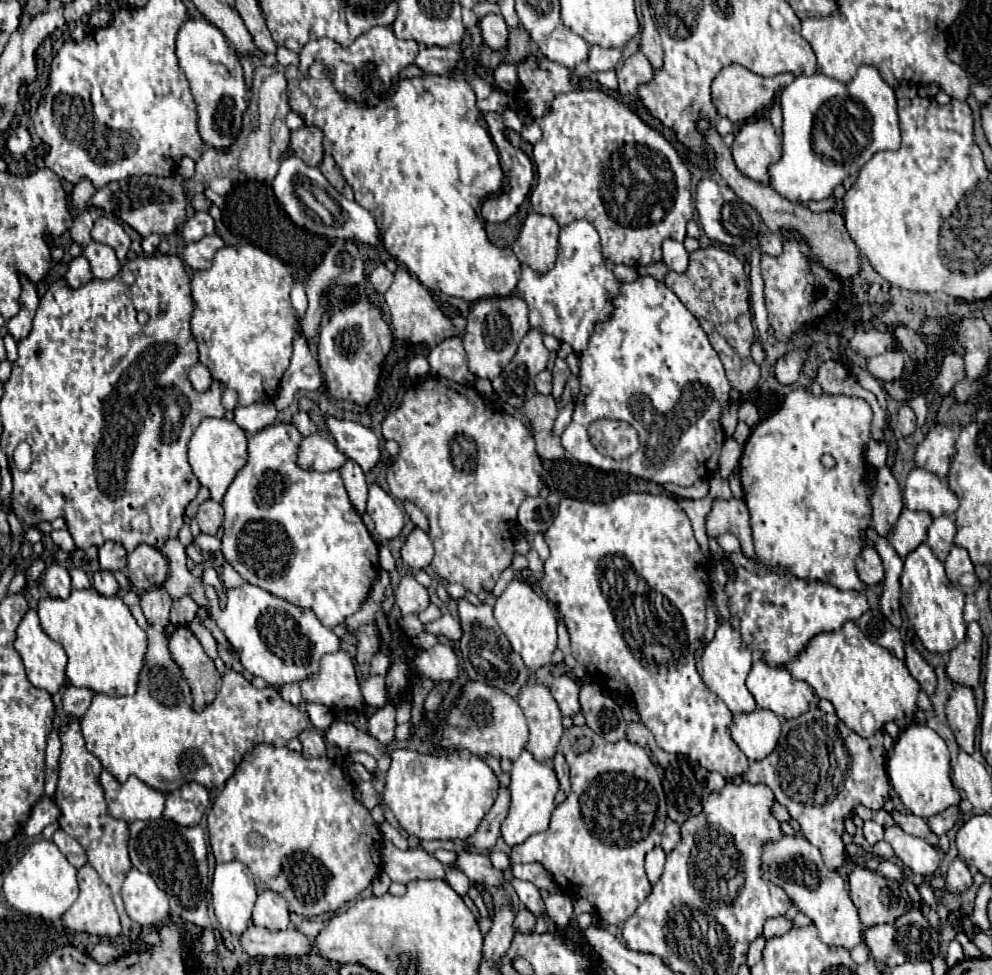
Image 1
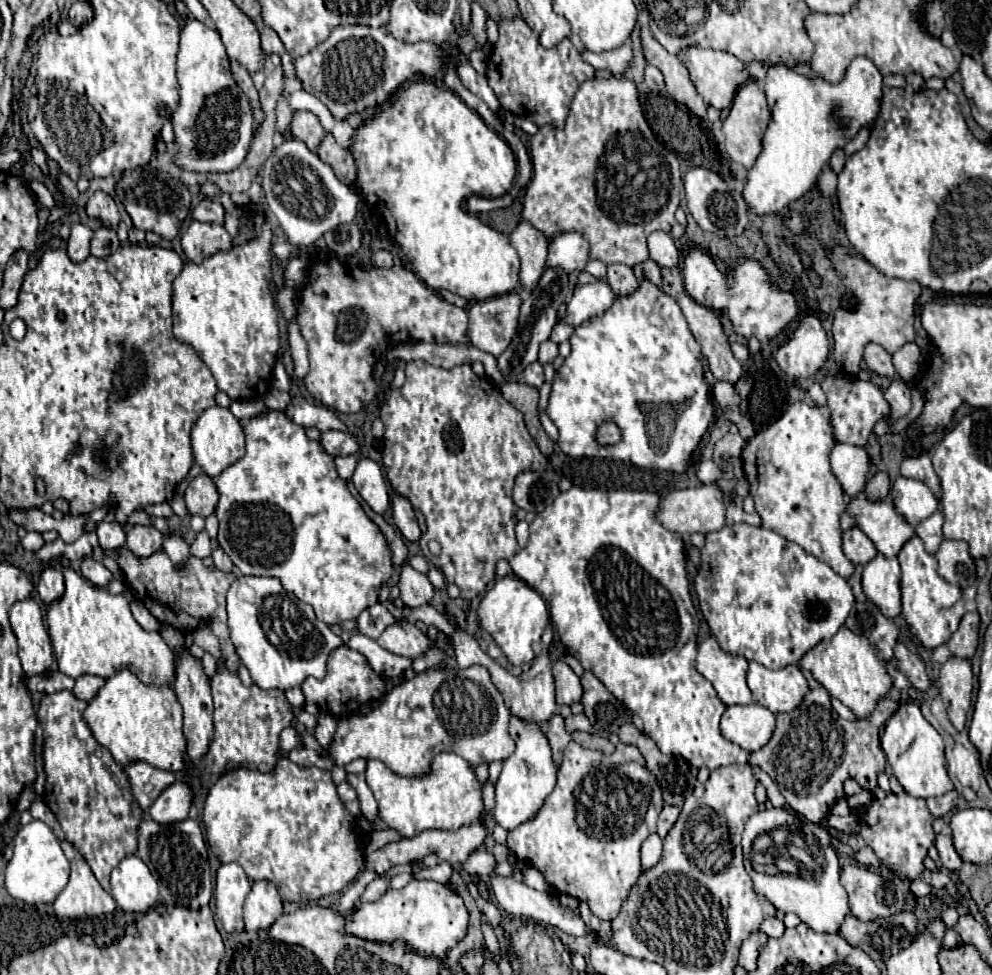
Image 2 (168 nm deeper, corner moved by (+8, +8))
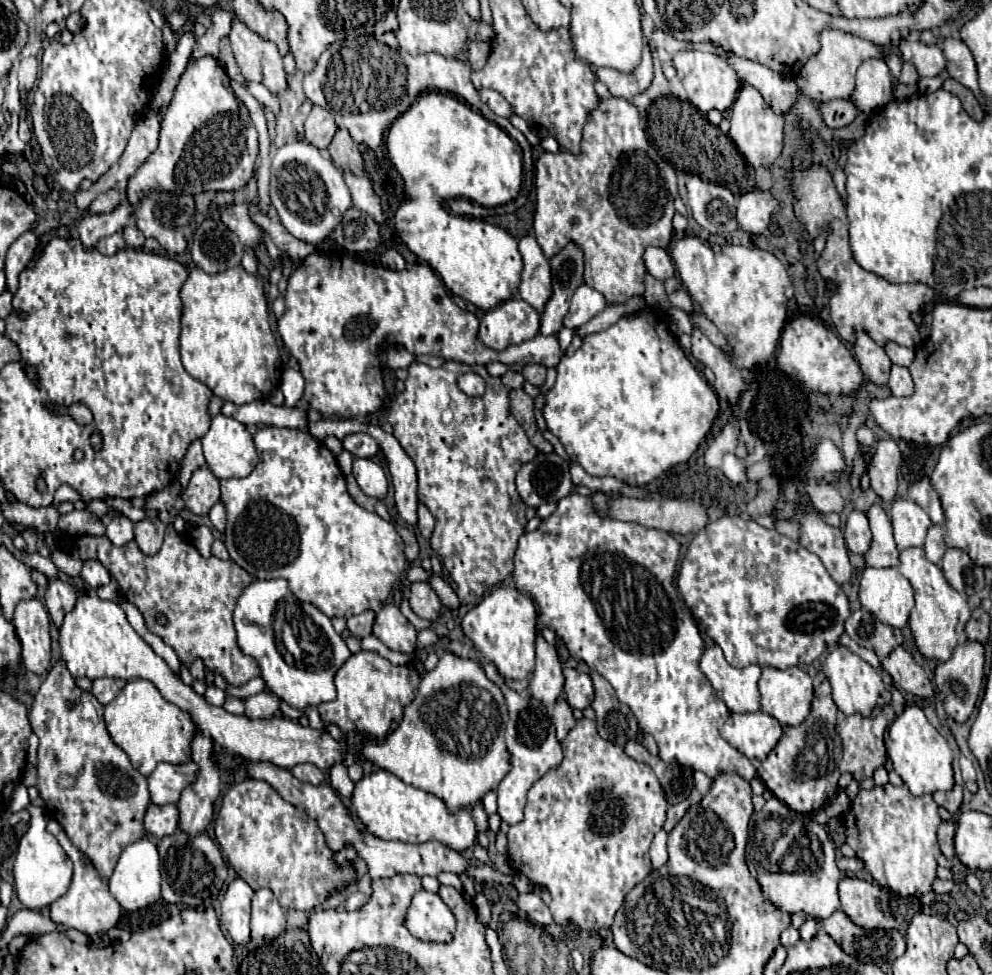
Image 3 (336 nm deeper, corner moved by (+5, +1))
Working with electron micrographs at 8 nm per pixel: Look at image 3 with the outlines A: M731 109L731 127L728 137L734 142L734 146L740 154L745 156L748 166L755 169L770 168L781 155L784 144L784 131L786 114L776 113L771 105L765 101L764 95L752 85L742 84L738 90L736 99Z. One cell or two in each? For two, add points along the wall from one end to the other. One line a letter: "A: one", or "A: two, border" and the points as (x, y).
A: one

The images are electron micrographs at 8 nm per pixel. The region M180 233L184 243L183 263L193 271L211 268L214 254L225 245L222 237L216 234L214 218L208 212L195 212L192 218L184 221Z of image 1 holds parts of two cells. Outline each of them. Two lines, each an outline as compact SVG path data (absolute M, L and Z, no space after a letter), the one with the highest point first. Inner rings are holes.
M195 212L192 218L188 218L184 221L180 233L182 243L184 244L196 242L205 235L213 235L216 233L214 218L210 216L208 212Z
M216 233L205 235L196 242L184 244L181 251L183 263L193 271L207 270L211 268L216 251L224 245L224 240Z

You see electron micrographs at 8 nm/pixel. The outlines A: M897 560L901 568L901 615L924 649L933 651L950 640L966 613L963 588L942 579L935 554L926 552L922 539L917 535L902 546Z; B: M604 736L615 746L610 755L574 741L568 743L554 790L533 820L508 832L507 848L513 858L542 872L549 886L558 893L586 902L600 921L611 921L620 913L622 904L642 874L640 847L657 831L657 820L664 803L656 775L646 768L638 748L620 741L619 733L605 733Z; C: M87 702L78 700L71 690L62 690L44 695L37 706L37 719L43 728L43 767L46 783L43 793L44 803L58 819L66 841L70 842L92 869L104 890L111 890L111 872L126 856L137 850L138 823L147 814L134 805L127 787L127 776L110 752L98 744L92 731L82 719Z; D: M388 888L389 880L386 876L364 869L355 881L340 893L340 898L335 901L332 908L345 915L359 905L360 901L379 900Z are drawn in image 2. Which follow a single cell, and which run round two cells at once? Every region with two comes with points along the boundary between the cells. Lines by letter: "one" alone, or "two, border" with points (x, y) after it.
A: one
B: one
C: one
D: two, border (381, 875), (375, 877), (364, 888), (360, 895), (360, 900)

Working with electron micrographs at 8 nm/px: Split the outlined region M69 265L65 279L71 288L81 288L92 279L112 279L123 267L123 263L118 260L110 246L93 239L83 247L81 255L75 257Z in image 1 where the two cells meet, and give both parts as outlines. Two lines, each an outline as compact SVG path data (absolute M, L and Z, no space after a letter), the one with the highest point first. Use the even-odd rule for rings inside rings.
M93 239L86 247L83 247L81 255L86 256L90 261L94 279L112 279L121 272L123 267L123 263L118 260L115 251L110 246Z
M80 255L75 257L69 265L65 279L66 283L69 284L71 288L81 288L81 286L90 283L90 280L94 279L90 261L87 260L86 256Z

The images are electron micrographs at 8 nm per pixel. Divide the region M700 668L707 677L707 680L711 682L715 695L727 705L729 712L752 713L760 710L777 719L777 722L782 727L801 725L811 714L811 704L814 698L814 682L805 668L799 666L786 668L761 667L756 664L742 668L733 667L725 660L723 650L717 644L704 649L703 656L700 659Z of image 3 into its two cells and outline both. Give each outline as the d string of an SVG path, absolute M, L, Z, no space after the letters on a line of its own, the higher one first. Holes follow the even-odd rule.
M717 644L705 648L700 659L700 668L715 695L727 705L732 713L752 713L761 709L758 682L762 667L751 664L733 667L725 660L723 650Z
M791 666L786 668L762 667L761 678L758 682L761 709L768 713L782 727L801 725L809 714L814 698L814 682L805 668Z

